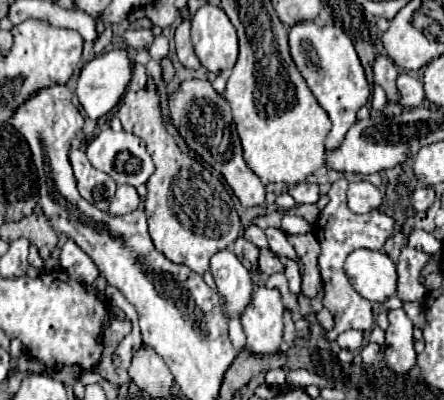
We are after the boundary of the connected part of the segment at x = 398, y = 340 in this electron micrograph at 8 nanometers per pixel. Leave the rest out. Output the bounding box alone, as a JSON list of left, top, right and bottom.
[386,309,416,373]

